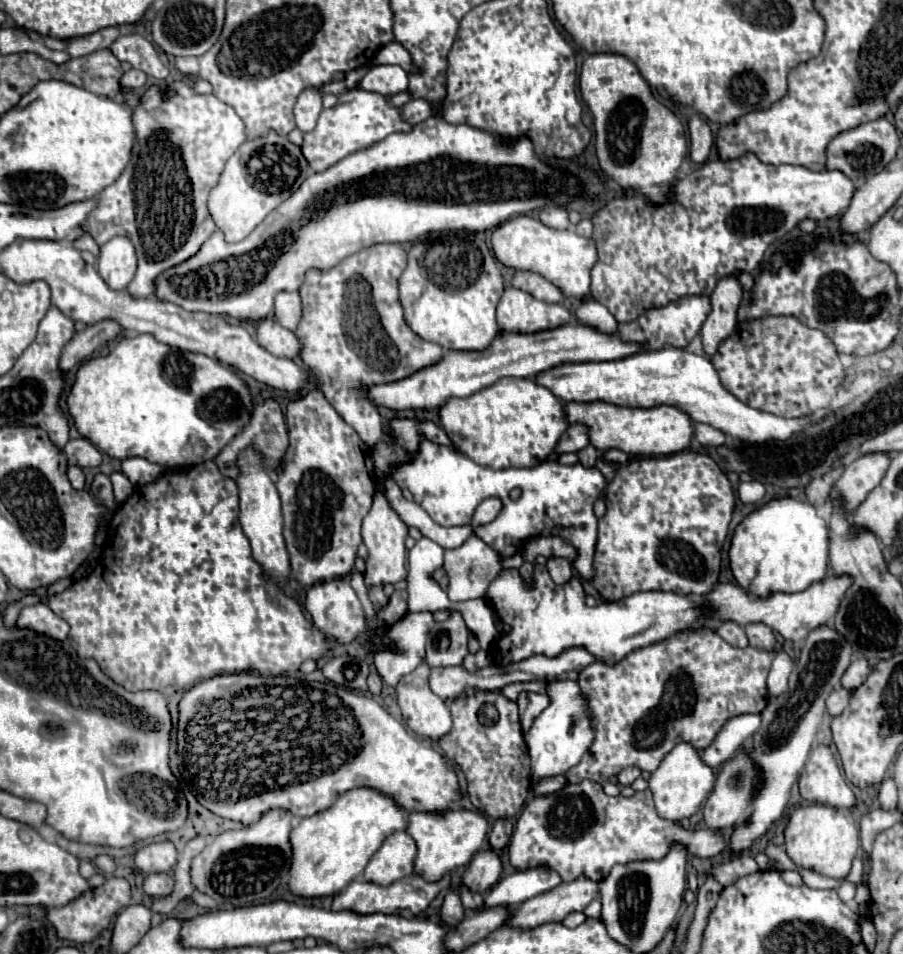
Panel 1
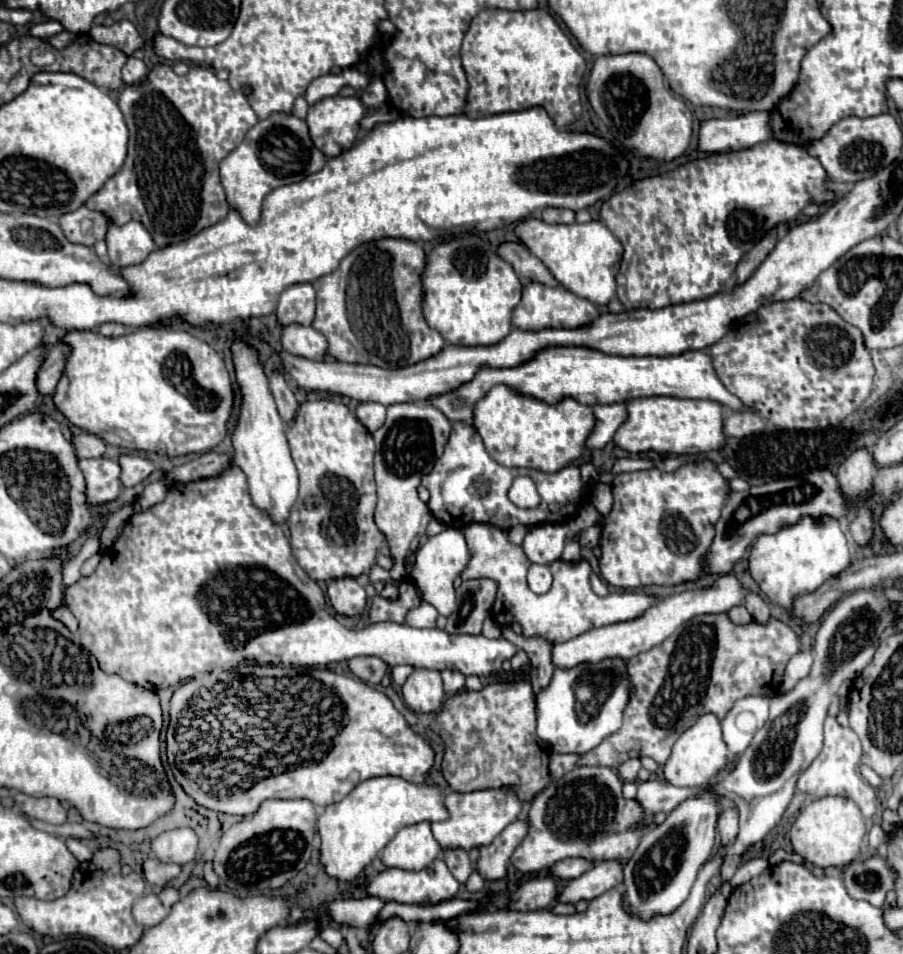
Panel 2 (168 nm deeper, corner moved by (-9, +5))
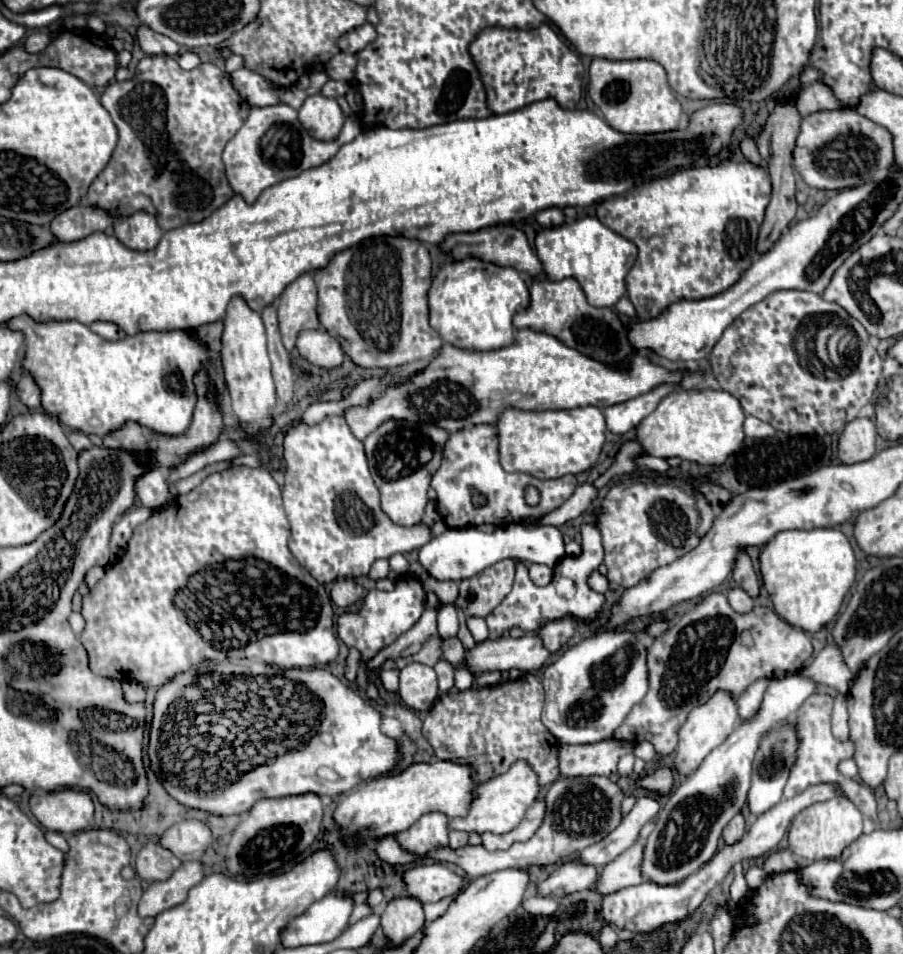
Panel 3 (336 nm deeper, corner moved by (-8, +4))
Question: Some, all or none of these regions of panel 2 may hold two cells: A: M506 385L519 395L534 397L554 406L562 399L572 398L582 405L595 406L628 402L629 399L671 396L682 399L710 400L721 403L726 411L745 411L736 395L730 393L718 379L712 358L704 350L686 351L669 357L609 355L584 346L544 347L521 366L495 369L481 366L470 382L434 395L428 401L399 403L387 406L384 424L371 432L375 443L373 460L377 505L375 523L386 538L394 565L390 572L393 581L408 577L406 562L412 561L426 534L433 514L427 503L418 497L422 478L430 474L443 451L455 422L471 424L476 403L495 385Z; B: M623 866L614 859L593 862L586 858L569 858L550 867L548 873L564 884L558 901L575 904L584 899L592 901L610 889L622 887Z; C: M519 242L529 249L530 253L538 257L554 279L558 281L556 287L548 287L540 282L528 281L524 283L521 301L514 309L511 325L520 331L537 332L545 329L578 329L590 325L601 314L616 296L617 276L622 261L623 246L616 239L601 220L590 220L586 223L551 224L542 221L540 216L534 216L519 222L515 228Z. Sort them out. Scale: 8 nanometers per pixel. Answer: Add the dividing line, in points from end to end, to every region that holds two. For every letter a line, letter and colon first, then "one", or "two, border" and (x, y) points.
A: two, border (427, 401), (435, 406), (452, 424)
B: two, border (596, 862), (593, 867), (581, 875), (563, 883)
C: two, border (558, 284), (562, 284), (575, 294), (587, 298), (600, 308)

